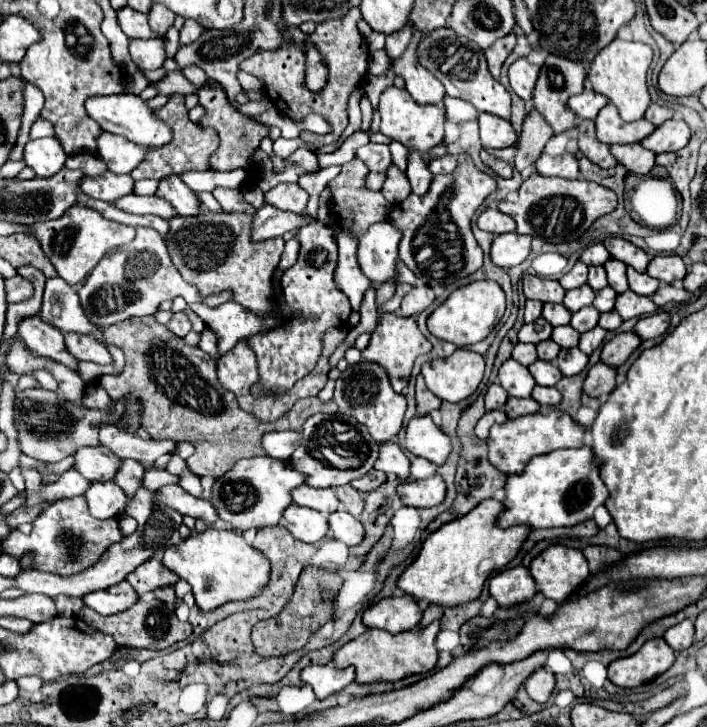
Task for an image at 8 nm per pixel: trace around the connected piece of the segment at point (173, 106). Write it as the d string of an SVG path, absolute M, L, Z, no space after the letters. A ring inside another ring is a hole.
M172 93L168 97L168 103L154 111L156 111L156 117L164 119L164 123L168 123L168 127L172 129L172 143L166 143L164 147L148 149L144 163L140 163L140 167L136 167L136 171L130 173L132 179L162 179L162 177L168 177L174 173L182 175L186 171L208 171L210 157L216 153L220 141L218 141L216 131L212 131L208 127L200 127L190 121L188 109L184 105L184 95Z

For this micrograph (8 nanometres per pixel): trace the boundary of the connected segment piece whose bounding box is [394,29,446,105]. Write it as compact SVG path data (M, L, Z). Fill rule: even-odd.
M414 29L414 37L412 37L412 43L408 45L406 53L394 61L394 71L396 71L396 75L404 77L406 89L414 97L416 103L440 105L442 99L446 97L442 83L416 61L416 45L418 45L420 37L422 37L422 33Z

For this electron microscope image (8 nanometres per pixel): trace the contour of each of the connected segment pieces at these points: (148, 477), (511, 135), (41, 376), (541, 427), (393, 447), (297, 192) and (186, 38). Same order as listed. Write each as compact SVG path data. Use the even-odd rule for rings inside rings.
M146 469L146 473L144 473L144 479L142 479L142 487L144 489L148 489L148 491L158 491L158 487L160 485L164 485L164 483L178 483L178 477L174 477L174 475L170 475L168 471L158 471L158 469Z
M478 115L478 125L480 125L480 139L484 149L502 149L510 147L516 143L516 133L510 125L510 121L500 119L496 115Z
M42 369L42 371L36 371L36 373L34 373L34 379L38 381L40 387L44 387L44 389L48 389L48 391L56 391L56 389L58 389L58 383L54 381L54 377L52 377L48 371L44 371L44 369Z
M552 409L546 415L536 413L536 415L516 417L516 419L506 421L504 425L492 425L490 437L488 437L488 459L504 475L522 473L526 463L534 455L544 455L544 453L550 453L554 449L582 447L584 433L586 433L586 429L580 423L576 423L566 411L560 411L560 409Z
M388 441L388 443L380 443L380 455L376 459L374 469L384 471L384 473L394 473L400 479L408 479L410 477L410 463L408 457L404 455L404 451L400 449L398 443Z
M283 182L264 193L264 203L272 203L283 211L302 213L306 205L306 191L297 183Z
M186 19L184 27L180 29L180 43L192 43L198 39L200 33L204 33L206 27L202 27L198 21L194 19Z

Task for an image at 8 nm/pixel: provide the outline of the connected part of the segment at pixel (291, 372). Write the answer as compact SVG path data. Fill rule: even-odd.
M314 221L306 227L300 227L296 231L296 239L300 241L298 261L296 265L286 269L280 279L284 301L290 307L292 315L268 333L248 337L248 347L254 351L258 361L258 381L250 387L250 393L254 397L266 393L284 393L292 389L298 379L314 371L320 359L324 331L332 327L344 327L352 311L348 297L336 287L332 279L338 261L338 247L332 239L332 229L322 221Z

